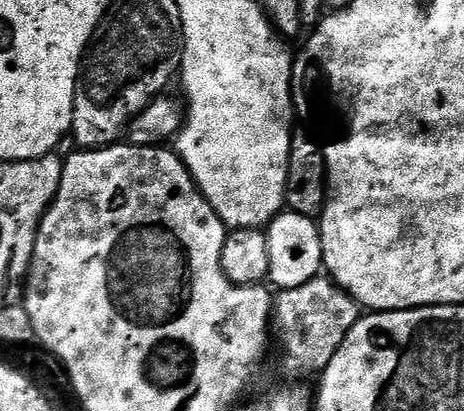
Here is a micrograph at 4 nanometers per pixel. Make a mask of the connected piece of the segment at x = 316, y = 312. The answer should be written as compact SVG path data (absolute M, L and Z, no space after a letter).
M320 276L301 288L279 290L273 298L273 338L283 349L283 370L293 377L321 372L361 317L361 307L336 282Z

